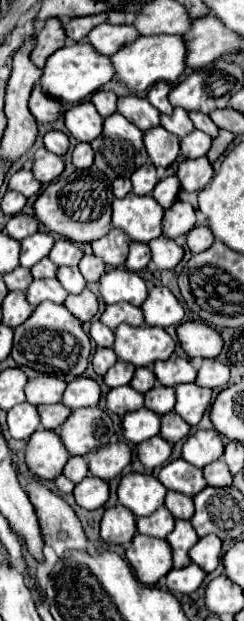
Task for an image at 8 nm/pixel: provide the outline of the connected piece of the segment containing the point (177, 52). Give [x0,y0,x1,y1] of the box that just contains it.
[111,34,187,92]

